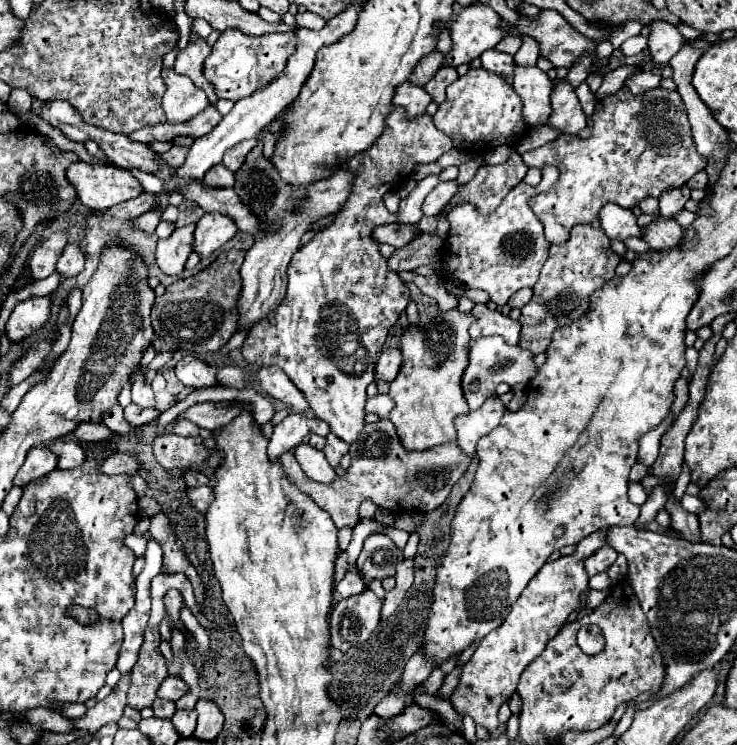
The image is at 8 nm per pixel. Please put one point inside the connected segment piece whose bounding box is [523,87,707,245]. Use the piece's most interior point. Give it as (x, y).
(639, 146)

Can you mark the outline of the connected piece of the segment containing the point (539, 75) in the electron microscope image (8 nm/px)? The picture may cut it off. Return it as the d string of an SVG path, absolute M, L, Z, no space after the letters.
M515 67L515 93L523 103L523 119L527 127L547 125L551 117L549 95L553 91L553 83L539 67Z

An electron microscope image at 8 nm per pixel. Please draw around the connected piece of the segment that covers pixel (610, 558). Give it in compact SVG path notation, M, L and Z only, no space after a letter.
M609 545L601 547L595 555L591 555L591 557L585 561L587 573L589 573L589 575L597 575L597 573L601 573L601 571L607 571L609 565L617 559L617 555L619 555L619 553L617 553L615 549L611 549Z

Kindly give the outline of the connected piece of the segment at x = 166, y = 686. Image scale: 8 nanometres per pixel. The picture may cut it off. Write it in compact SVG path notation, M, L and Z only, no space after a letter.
M167 677L161 687L159 687L159 697L163 699L171 699L171 701L177 701L181 699L185 693L189 691L189 685L181 679L181 677Z

